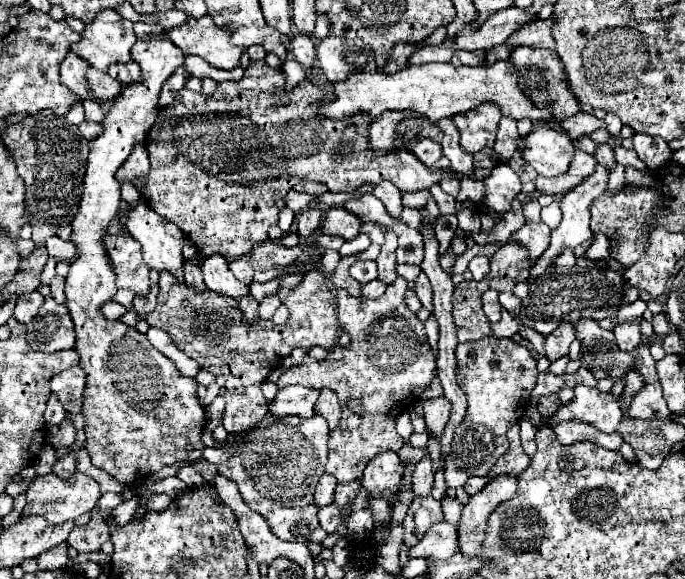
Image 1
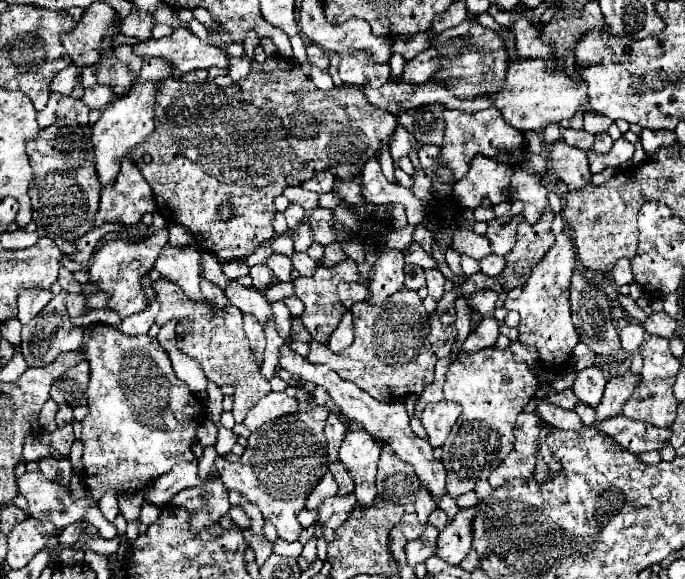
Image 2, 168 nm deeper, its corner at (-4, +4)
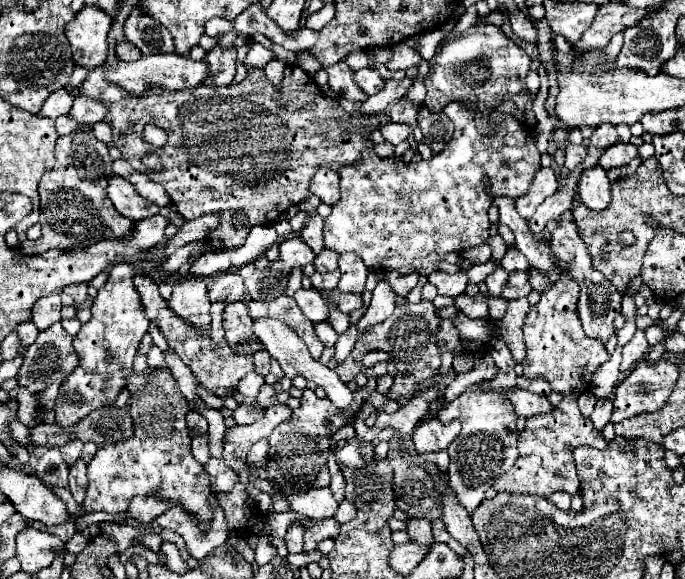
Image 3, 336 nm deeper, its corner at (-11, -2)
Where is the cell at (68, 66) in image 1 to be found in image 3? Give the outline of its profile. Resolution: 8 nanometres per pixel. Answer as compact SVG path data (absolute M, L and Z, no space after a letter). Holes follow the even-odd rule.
M60 88L60 90L52 92L52 94L46 98L46 102L44 102L44 106L40 108L38 116L56 120L58 116L68 114L68 108L72 106L72 100L74 100L74 96L72 96L66 88Z

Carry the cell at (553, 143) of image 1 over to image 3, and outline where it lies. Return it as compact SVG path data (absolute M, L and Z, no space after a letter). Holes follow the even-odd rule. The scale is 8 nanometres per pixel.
M602 166L584 170L578 184L580 202L592 210L604 210L610 204L610 180Z

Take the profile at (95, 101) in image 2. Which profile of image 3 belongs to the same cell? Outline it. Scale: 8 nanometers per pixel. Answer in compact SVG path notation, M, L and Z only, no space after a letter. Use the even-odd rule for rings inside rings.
M80 96L80 98L74 98L74 104L72 104L68 116L70 116L76 124L92 126L92 124L104 120L106 108L104 108L98 100L88 100L88 98Z

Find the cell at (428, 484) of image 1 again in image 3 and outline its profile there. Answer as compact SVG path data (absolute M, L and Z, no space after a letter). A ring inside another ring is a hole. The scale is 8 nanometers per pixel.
M412 518L406 522L406 532L410 536L410 542L420 542L424 546L432 546L432 528L428 518Z

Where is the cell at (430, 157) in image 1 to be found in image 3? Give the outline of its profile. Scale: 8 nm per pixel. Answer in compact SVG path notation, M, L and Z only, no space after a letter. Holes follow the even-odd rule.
M388 122L384 124L382 128L382 136L386 142L392 142L392 144L398 144L402 140L408 138L408 132L410 132L410 126L404 126L404 124L394 124L394 122Z

